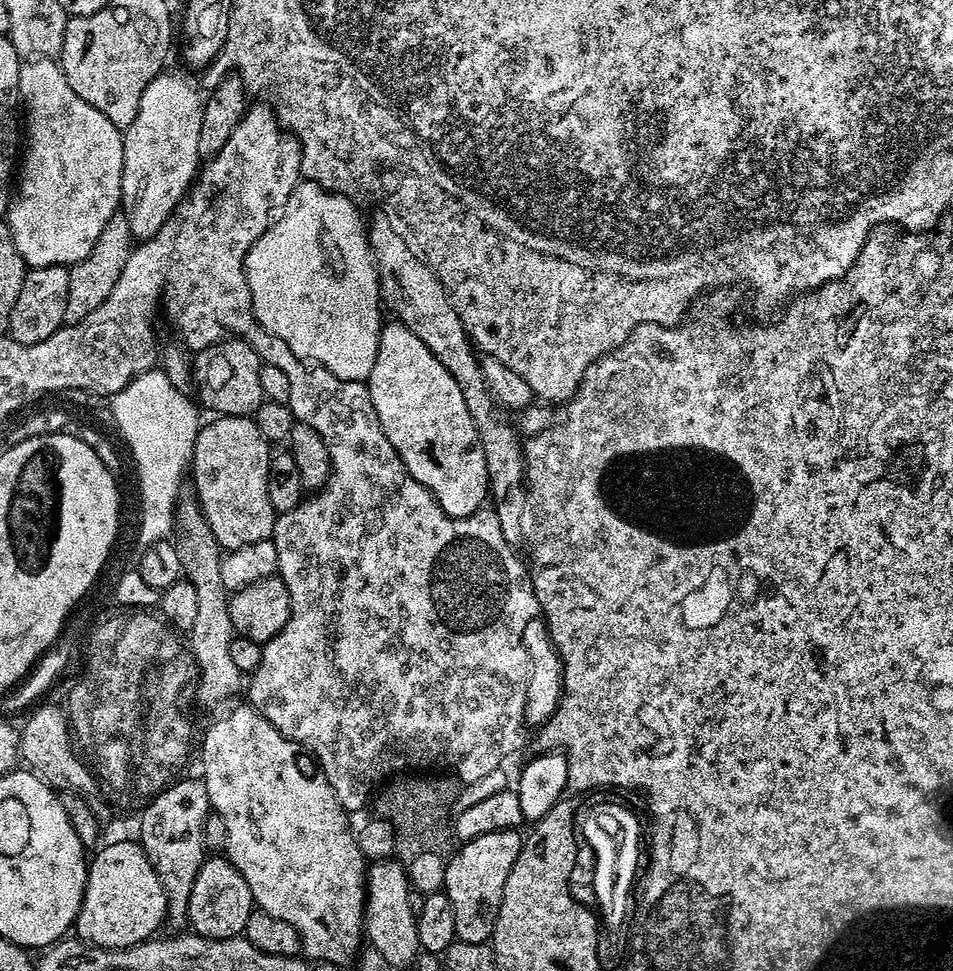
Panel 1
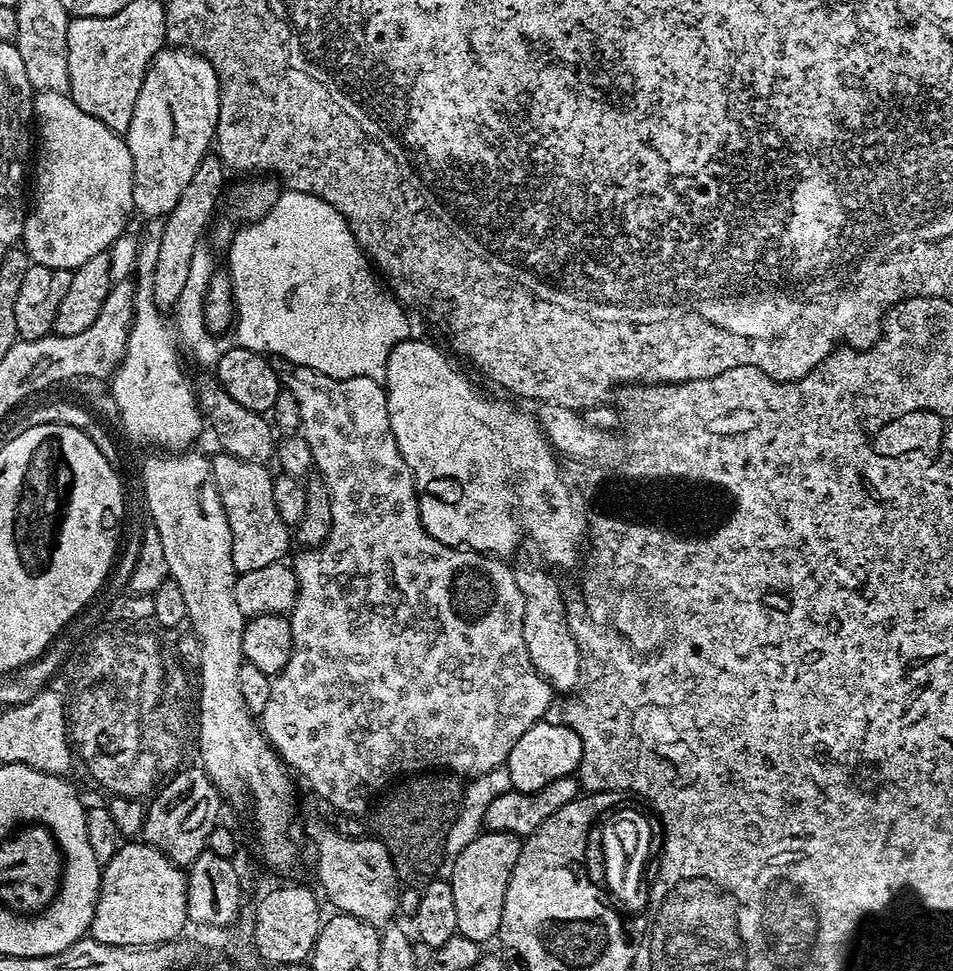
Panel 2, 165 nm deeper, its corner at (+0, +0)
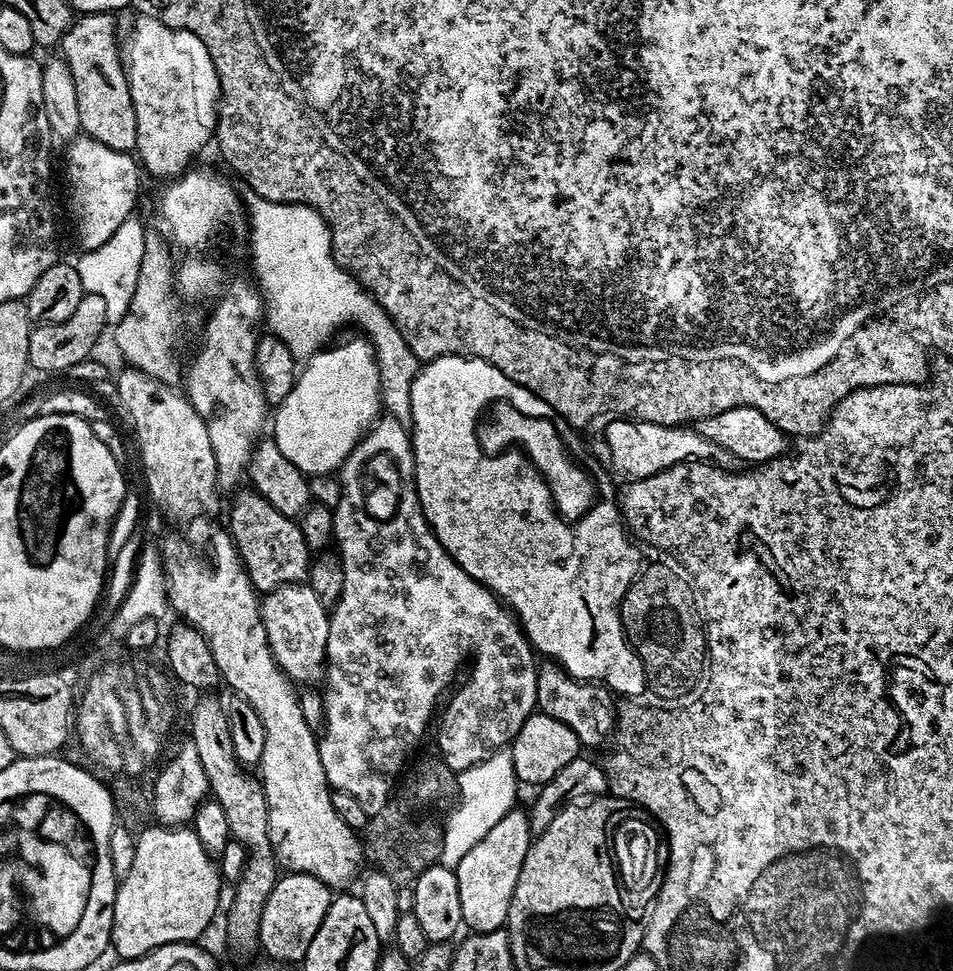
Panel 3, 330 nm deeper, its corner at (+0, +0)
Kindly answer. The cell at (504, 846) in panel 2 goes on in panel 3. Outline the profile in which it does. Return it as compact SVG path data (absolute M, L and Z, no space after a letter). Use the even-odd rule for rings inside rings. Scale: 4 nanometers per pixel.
M517 806L502 818L502 822L497 822L494 830L490 830L490 834L486 834L486 838L482 838L455 868L462 918L472 932L493 932L507 925L514 886L518 874L522 874L522 862L533 839L534 833L528 828L528 813Z

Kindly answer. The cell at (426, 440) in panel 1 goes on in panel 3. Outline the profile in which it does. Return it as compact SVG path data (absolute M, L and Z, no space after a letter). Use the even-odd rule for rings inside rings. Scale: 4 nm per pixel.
M443 356L437 360L429 360L421 367L414 378L414 386L410 388L410 439L412 442L412 463L416 474L416 493L424 511L424 517L432 528L432 533L438 538L454 562L470 574L482 586L486 586L497 596L500 603L507 606L512 615L520 621L528 643L541 657L555 662L576 680L586 680L593 684L603 684L609 692L620 696L645 695L646 681L644 678L644 663L635 648L628 643L624 635L624 624L620 621L620 602L624 591L632 585L638 575L638 565L641 563L637 545L630 539L626 525L620 515L617 489L612 489L612 480L608 477L609 469L599 464L588 453L586 445L580 441L581 433L573 428L568 421L562 419L549 404L542 402L530 390L518 386L516 380L510 379L506 372L498 370L490 362L477 360L471 356ZM552 436L552 492L544 481L542 473L536 469L536 464L528 456L544 456L548 452L548 439ZM556 504L568 508L568 524L564 516L556 512Z

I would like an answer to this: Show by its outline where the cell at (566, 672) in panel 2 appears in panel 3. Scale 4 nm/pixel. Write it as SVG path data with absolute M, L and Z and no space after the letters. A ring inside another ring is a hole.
M555 662L539 665L536 673L536 708L550 718L558 718L562 726L570 726L585 749L609 743L618 723L618 712L615 707L612 709L612 700L614 701L613 693L603 684L576 680Z

